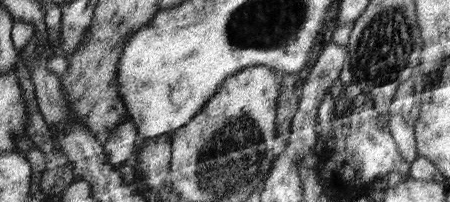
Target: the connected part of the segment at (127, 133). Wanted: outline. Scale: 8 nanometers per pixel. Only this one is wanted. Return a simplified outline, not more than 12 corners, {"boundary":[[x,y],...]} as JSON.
{"boundary":[[133,121],[112,130],[105,149],[121,168],[137,154],[140,139]]}

